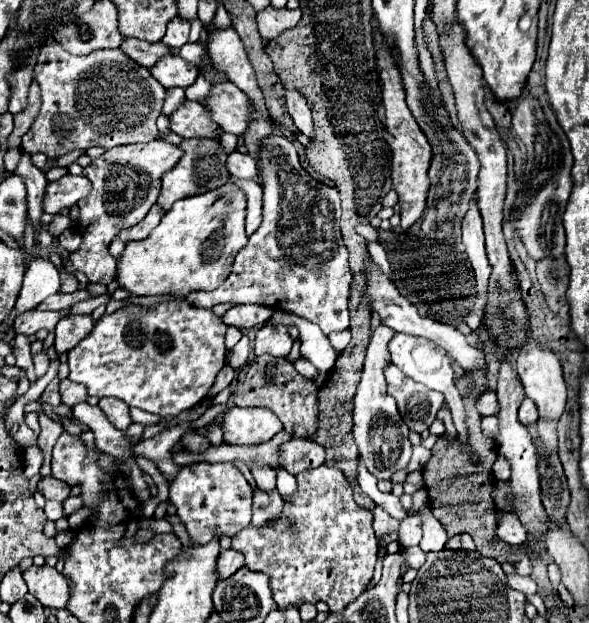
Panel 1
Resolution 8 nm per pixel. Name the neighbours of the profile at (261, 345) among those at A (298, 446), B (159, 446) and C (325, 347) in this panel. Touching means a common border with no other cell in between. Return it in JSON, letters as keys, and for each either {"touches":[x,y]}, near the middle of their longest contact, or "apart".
{"A":"apart","B":"apart","C":{"touches":[278,323]}}

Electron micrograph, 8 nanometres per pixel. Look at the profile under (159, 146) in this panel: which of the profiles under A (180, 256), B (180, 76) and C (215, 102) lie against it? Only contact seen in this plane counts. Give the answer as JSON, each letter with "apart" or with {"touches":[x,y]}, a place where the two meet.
{"A":{"touches":[115,268]},"B":"apart","C":"apart"}

